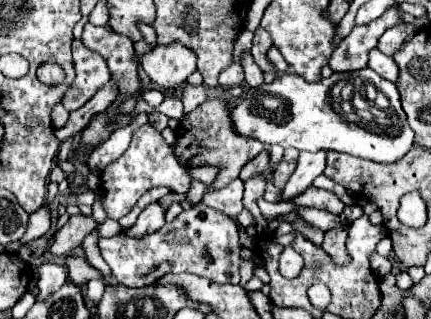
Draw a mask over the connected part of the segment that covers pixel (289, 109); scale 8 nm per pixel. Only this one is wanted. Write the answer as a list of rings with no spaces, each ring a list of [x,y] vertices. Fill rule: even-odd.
[[[368,67],[360,71],[334,73],[328,79],[322,79],[320,83],[306,83],[296,73],[284,73],[268,85],[248,89],[240,99],[240,103],[236,103],[230,109],[230,119],[232,119],[232,129],[240,137],[258,139],[264,145],[280,145],[284,149],[294,147],[298,151],[312,151],[312,153],[320,149],[328,149],[328,151],[332,149],[362,159],[372,159],[378,163],[398,161],[408,153],[408,149],[414,143],[414,131],[408,127],[406,113],[402,111],[400,93],[396,85],[382,79]],[[340,81],[354,81],[358,87],[368,87],[370,83],[374,87],[384,87],[384,95],[388,97],[390,105],[382,109],[372,103],[364,111],[354,109],[350,117],[340,113],[344,111],[342,107],[344,103],[340,103],[340,109],[336,107],[334,111],[330,103],[330,89],[334,83]]]

